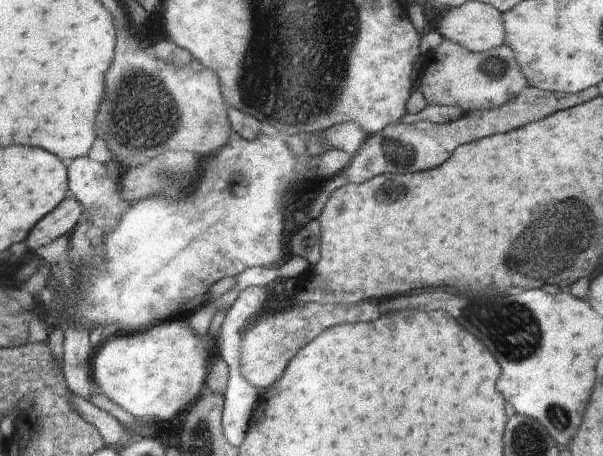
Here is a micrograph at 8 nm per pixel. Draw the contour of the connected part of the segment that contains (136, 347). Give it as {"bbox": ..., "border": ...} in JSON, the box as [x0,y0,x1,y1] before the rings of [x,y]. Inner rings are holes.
{"bbox":[91,321,209,422],"border":[[[167,321],[135,335],[111,337],[97,349],[95,355],[92,354],[91,391],[105,395],[113,404],[133,415],[138,422],[145,422],[146,419],[169,421],[191,401],[195,401],[197,393],[201,391],[207,375],[208,349],[209,343],[197,337],[189,325],[179,325],[177,321]]]}

